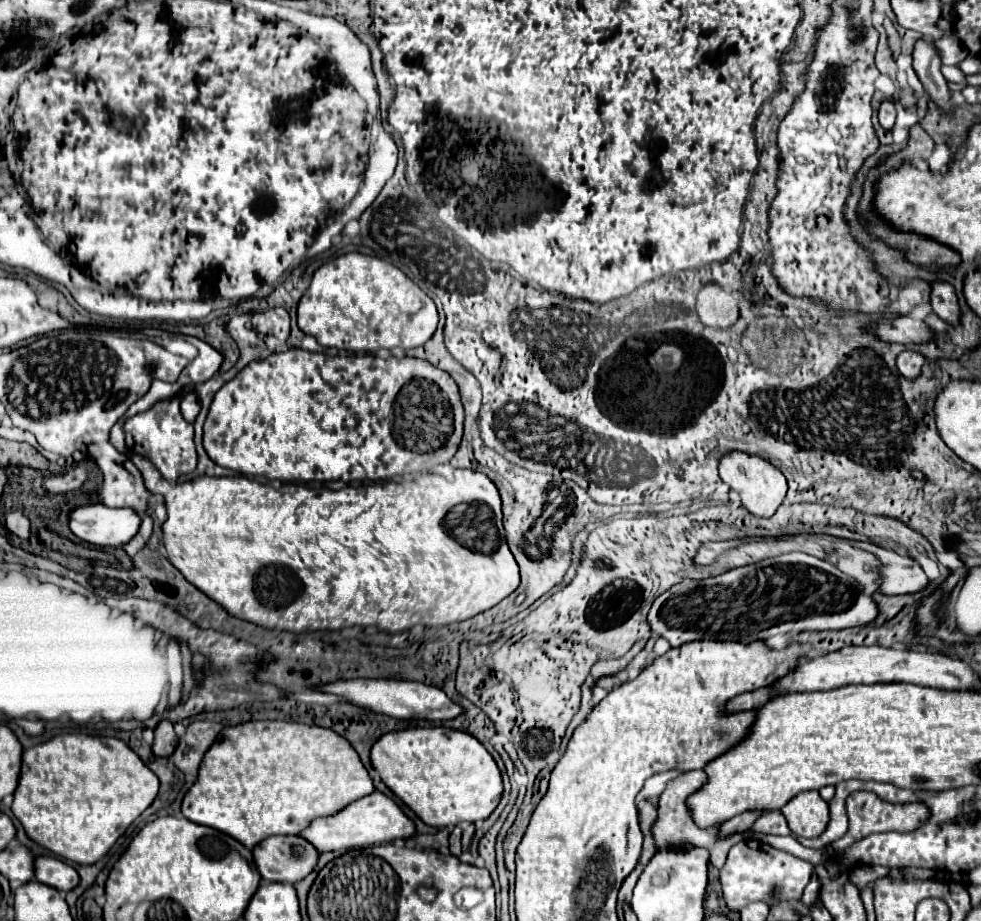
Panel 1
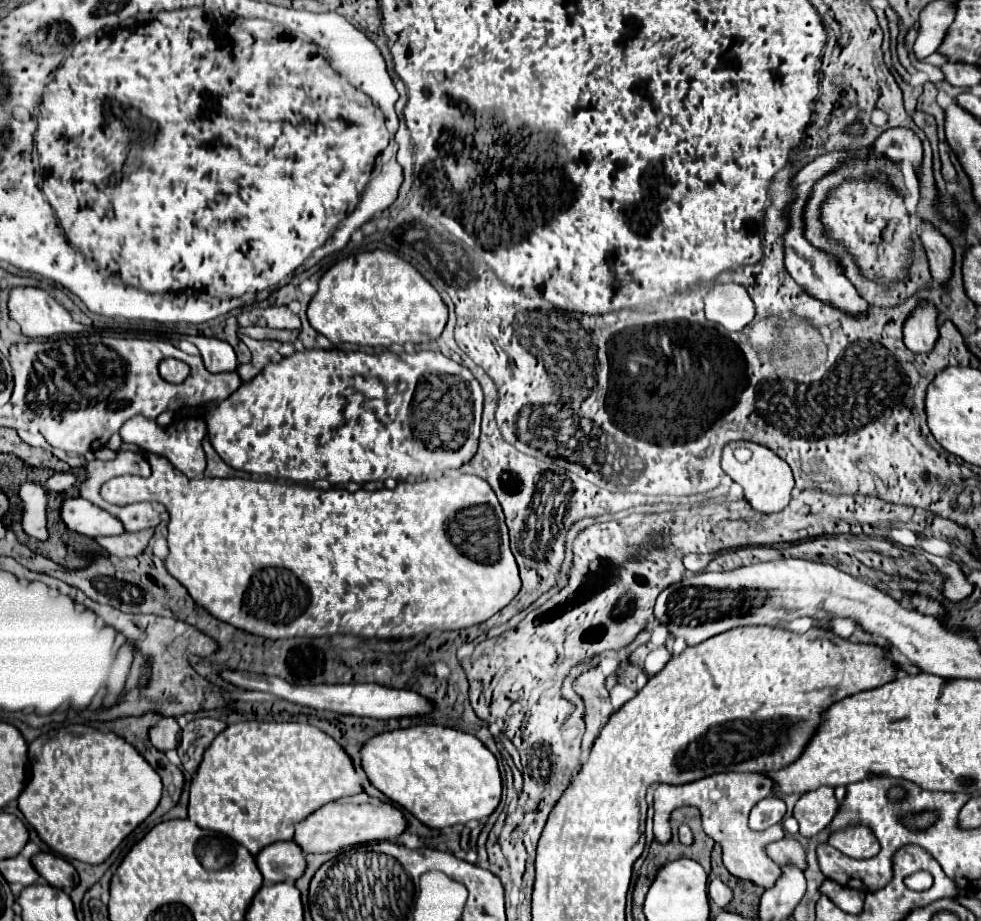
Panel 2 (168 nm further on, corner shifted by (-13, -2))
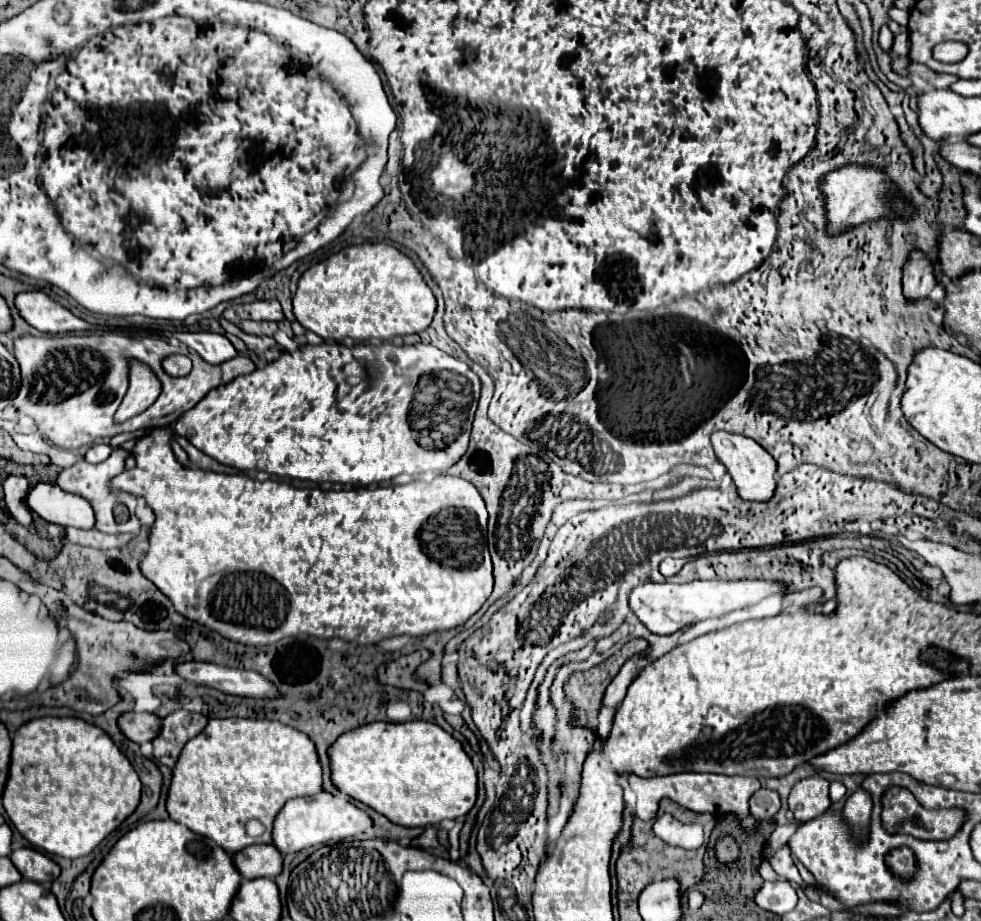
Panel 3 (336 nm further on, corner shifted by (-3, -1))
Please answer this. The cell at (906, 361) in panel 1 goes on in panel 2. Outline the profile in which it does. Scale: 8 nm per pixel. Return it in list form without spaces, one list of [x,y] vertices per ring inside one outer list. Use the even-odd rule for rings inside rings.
[[[922,301],[910,317],[904,321],[904,343],[914,353],[926,353],[934,347],[938,339],[938,325],[936,325],[938,309],[930,301]]]

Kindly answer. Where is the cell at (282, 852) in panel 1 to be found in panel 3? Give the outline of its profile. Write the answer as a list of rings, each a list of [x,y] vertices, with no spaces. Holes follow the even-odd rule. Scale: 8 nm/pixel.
[[[254,844],[238,852],[234,864],[246,880],[276,878],[282,872],[282,854],[274,844]]]

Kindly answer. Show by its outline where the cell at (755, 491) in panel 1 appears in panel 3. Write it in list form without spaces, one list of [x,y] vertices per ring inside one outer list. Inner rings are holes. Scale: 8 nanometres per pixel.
[[[714,432],[712,436],[712,446],[716,452],[716,458],[724,464],[726,472],[732,476],[736,488],[738,488],[738,496],[742,500],[750,500],[750,502],[768,502],[774,492],[776,492],[776,460],[762,448],[758,446],[754,440],[744,438],[740,434],[728,434],[728,432]]]

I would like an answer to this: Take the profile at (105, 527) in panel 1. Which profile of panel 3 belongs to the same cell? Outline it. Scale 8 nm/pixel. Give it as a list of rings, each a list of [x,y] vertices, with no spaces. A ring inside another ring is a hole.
[[[36,484],[28,492],[28,506],[50,524],[64,528],[92,530],[96,524],[94,510],[82,496],[64,492],[56,484]]]

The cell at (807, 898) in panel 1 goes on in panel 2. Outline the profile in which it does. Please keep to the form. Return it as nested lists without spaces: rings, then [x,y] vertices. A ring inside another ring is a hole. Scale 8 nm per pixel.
[[[820,787],[804,793],[798,799],[794,807],[794,817],[800,823],[800,833],[804,837],[812,837],[826,825],[830,825],[836,811],[838,811],[838,801],[834,797],[834,789]]]

